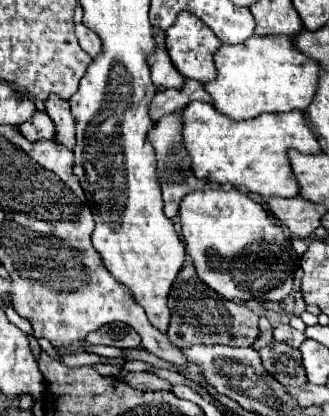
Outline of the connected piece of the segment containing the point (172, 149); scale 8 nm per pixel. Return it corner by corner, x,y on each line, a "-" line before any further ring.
171,113
167,117
161,117
157,121
155,129
147,135
147,139
157,153
157,177
159,177
159,185
163,191
165,215
175,217
179,211
181,199
195,189
203,189
203,185
205,185
203,179
197,179
191,173
191,163
187,161
187,151
183,149
183,141
181,141
181,133
179,133
179,113

